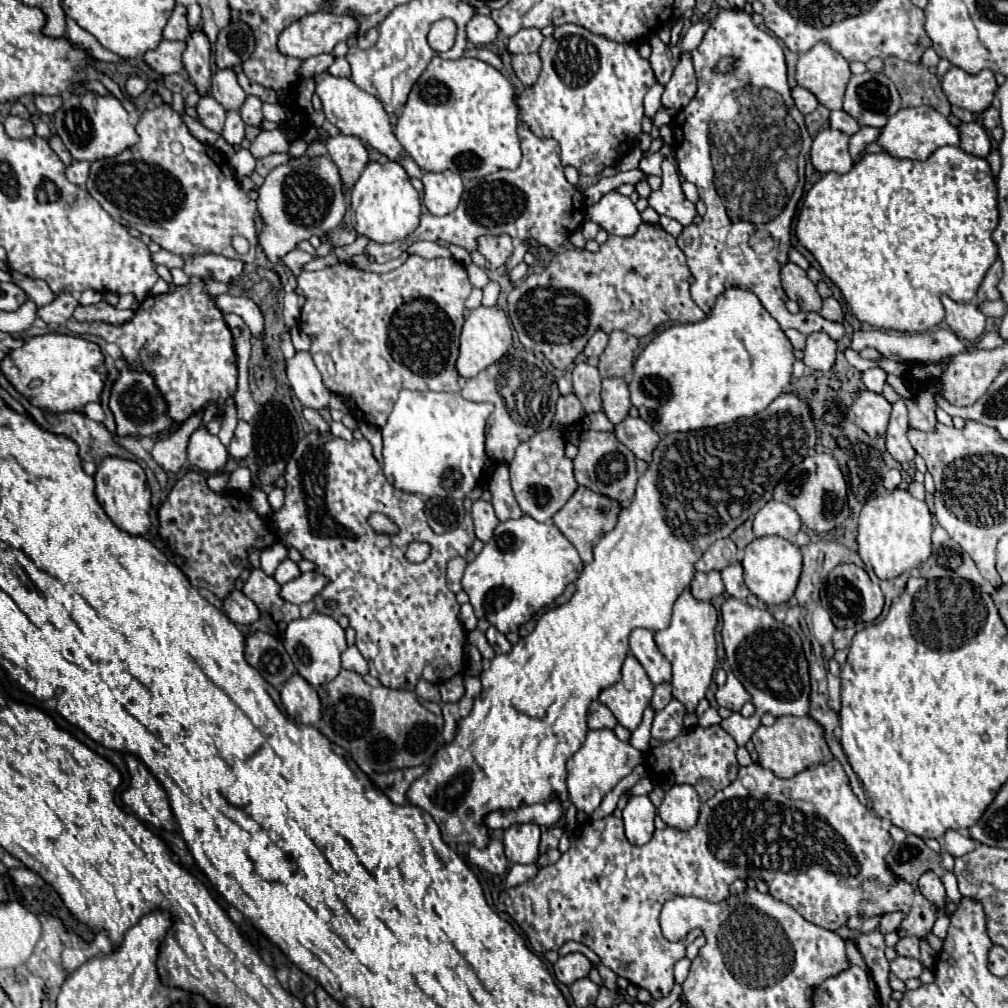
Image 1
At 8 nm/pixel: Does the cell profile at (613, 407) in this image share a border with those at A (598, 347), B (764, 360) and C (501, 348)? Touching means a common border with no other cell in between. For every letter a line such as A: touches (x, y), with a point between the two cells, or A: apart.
A: apart
B: touches (629, 392)
C: apart

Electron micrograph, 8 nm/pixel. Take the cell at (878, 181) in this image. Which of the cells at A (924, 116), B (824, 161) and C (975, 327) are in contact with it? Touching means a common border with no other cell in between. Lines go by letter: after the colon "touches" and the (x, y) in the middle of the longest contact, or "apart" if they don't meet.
A: touches (918, 159)
B: touches (838, 173)
C: touches (953, 301)

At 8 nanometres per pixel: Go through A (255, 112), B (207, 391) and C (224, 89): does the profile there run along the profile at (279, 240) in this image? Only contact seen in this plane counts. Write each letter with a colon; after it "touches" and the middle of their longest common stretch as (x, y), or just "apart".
A: apart
B: apart
C: apart

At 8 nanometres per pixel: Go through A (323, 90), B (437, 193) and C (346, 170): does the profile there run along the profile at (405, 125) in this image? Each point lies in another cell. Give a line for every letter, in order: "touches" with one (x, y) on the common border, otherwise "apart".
A: touches (397, 138)
B: touches (455, 173)
C: apart

